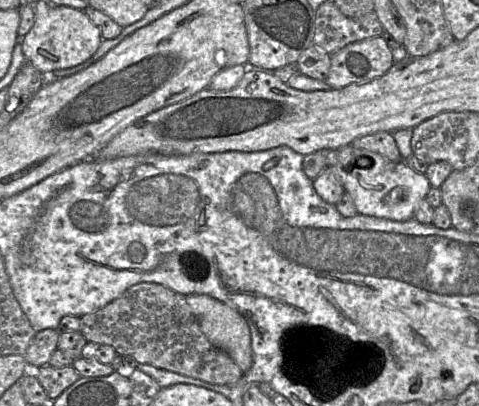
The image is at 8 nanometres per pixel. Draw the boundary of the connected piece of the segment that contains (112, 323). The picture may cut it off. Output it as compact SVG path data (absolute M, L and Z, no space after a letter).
M142 282L127 289L105 307L80 317L80 332L87 342L112 346L117 354L133 357L138 363L151 364L184 376L218 384L233 385L243 372L224 350L213 345L202 332L199 322L182 295L157 283Z

